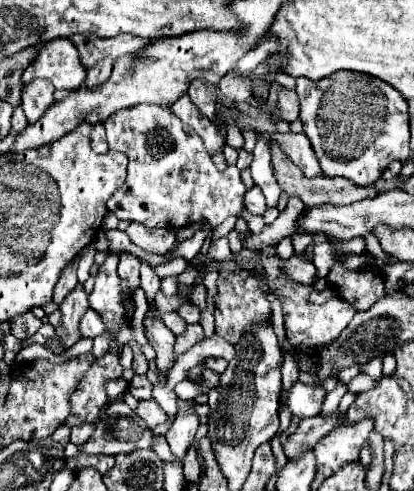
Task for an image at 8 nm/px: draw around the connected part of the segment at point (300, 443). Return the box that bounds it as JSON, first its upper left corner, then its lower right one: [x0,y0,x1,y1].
[283,414,337,458]

